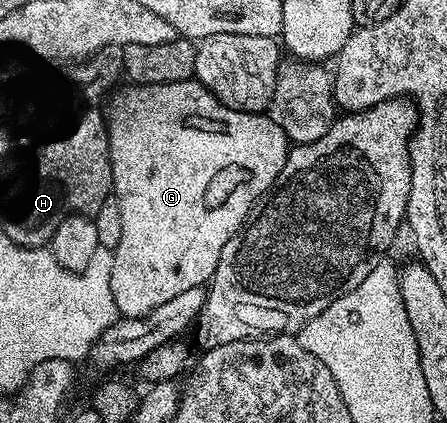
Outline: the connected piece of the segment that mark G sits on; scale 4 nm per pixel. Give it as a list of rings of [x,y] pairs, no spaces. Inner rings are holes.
[[[195,81],[132,85],[129,88],[129,91],[122,92],[113,101],[112,112],[109,110],[106,115],[112,157],[112,190],[115,198],[120,200],[123,227],[122,241],[114,248],[112,256],[111,289],[117,312],[123,318],[139,321],[154,309],[166,305],[170,297],[178,297],[178,293],[186,293],[186,289],[204,287],[211,280],[222,257],[222,249],[226,249],[228,242],[236,238],[241,228],[249,222],[254,208],[273,190],[274,184],[279,180],[284,162],[288,160],[290,140],[283,126],[267,119],[267,114],[235,111],[233,107],[227,107],[222,101],[218,101],[218,97],[214,97],[202,84]]]

